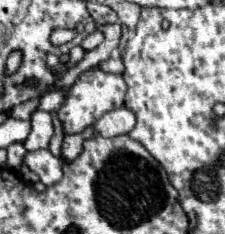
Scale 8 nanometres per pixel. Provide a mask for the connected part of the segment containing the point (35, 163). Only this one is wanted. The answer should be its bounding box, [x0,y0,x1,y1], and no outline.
[24,150,62,186]

